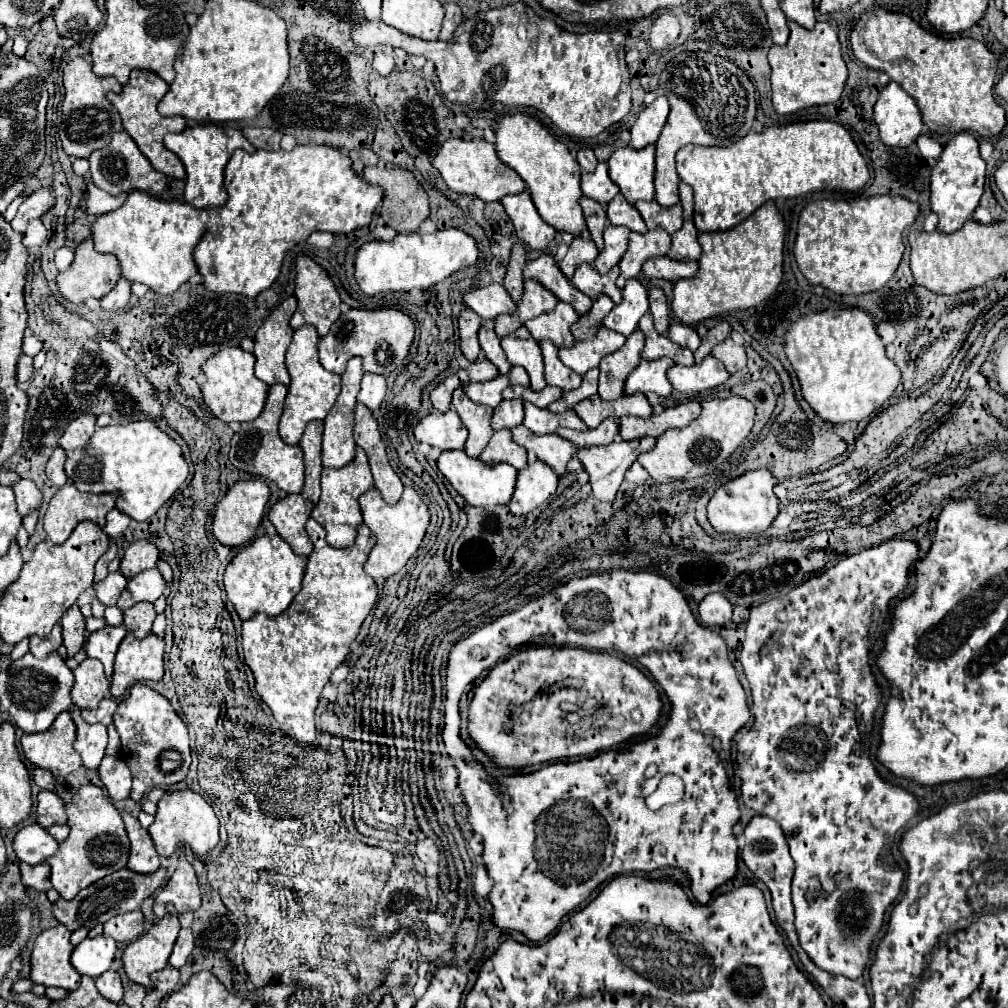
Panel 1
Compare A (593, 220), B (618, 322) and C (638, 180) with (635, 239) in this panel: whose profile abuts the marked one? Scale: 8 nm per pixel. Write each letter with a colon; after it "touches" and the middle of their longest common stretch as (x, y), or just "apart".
A: apart
B: touches (627, 280)
C: apart

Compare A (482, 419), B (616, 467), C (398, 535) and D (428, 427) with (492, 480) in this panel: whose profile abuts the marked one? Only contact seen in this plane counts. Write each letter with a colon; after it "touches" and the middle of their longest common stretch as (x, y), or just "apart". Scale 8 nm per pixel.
A: touches (469, 455)
B: apart
C: apart
D: touches (453, 449)

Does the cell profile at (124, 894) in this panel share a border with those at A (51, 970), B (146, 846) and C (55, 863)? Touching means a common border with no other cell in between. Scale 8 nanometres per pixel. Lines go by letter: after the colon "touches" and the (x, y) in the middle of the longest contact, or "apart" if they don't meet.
A: touches (64, 926)
B: touches (142, 873)
C: touches (92, 883)

